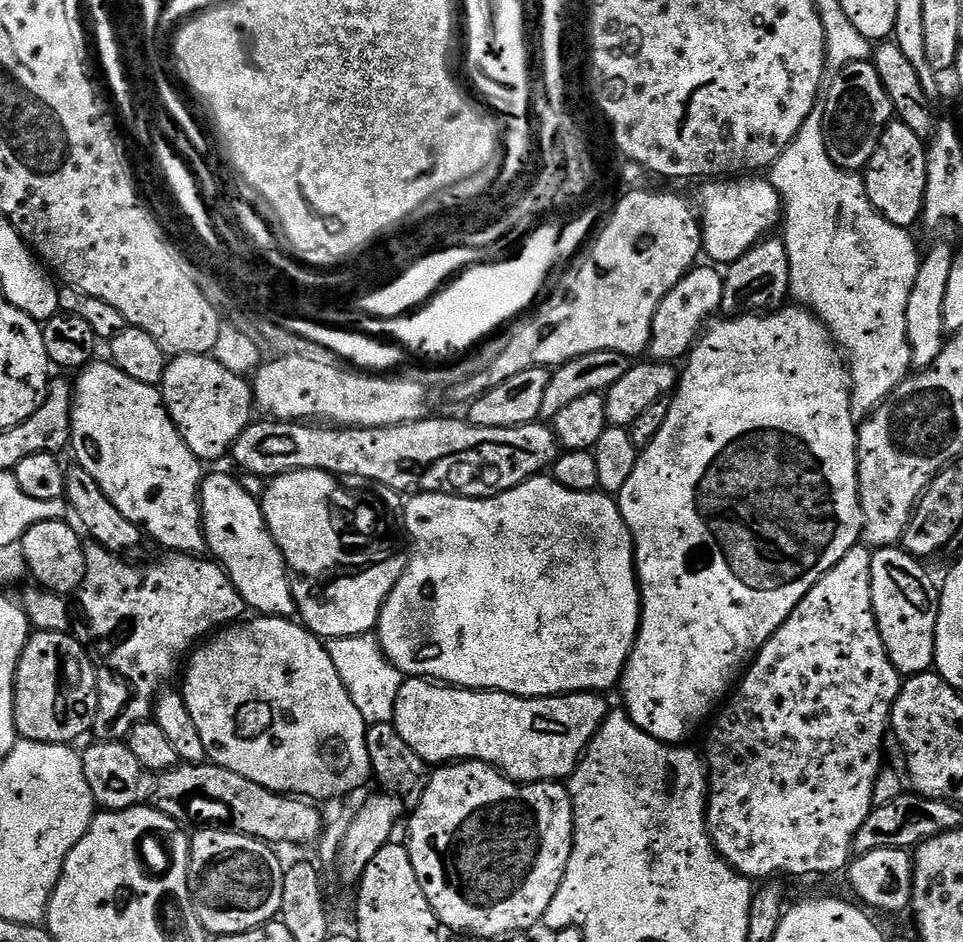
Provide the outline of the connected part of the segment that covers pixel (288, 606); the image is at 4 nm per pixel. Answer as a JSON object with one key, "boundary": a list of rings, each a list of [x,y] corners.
{"boundary":[[[216,472],[213,476],[205,475],[200,485],[200,519],[204,525],[204,542],[217,564],[227,572],[236,589],[242,594],[245,605],[253,608],[253,613],[262,616],[283,616],[292,618],[297,615],[294,580],[288,570],[284,555],[278,550],[274,538],[264,521],[264,510],[261,501],[251,496],[244,489],[239,479]]]}

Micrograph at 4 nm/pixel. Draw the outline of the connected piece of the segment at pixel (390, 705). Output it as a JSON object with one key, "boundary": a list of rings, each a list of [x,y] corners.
{"boundary":[[[369,634],[334,638],[327,641],[326,647],[330,662],[334,662],[334,670],[338,670],[338,678],[342,678],[342,686],[346,686],[346,694],[350,694],[350,702],[354,702],[358,714],[362,714],[362,718],[370,726],[391,724],[394,705],[398,703],[398,690],[402,690],[406,677],[382,650],[379,636]]]}

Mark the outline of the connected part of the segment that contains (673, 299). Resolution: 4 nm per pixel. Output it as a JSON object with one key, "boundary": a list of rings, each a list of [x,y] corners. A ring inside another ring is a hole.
{"boundary":[[[693,266],[683,278],[662,298],[652,323],[652,337],[647,355],[656,362],[683,361],[696,346],[712,315],[724,307],[724,272],[719,267],[700,268]],[[708,320],[708,321],[707,321]],[[705,323],[705,324],[704,324]]]}

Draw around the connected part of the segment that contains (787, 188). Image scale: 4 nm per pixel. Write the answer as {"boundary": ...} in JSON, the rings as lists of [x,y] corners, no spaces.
{"boundary":[[[817,110],[802,122],[802,130],[773,162],[770,179],[782,201],[782,239],[790,258],[790,296],[797,305],[816,313],[828,328],[836,347],[846,353],[854,381],[852,406],[857,413],[871,414],[884,405],[892,391],[913,371],[912,351],[906,330],[906,302],[914,290],[914,278],[922,259],[913,233],[886,222],[870,202],[863,175],[840,168],[826,150],[824,113]]]}

